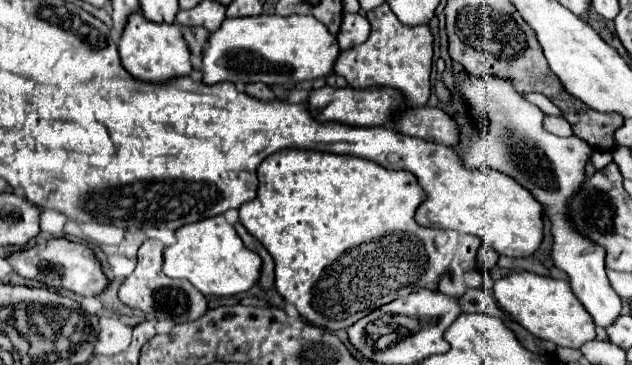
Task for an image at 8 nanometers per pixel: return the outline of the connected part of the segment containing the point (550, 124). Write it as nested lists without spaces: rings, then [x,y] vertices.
[[[544,114],[544,130],[556,134],[556,136],[572,136],[570,124],[562,116],[550,116]]]

